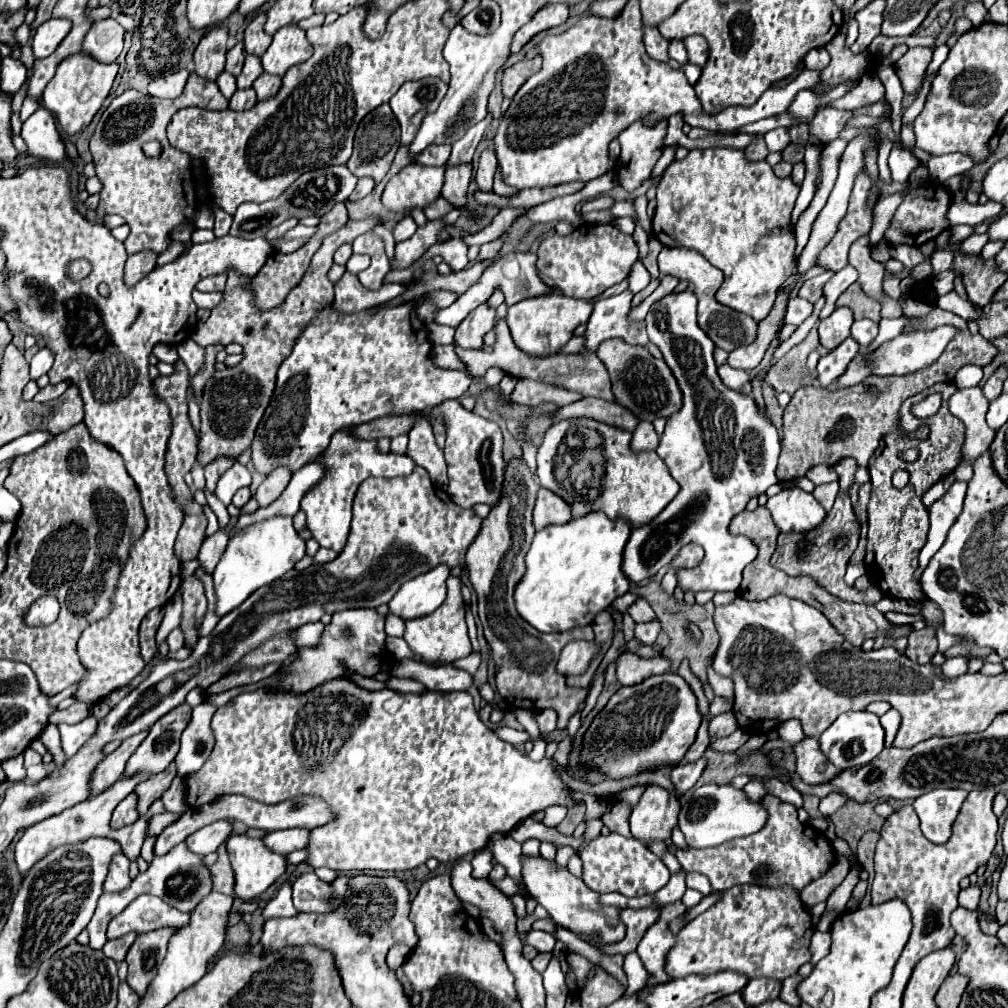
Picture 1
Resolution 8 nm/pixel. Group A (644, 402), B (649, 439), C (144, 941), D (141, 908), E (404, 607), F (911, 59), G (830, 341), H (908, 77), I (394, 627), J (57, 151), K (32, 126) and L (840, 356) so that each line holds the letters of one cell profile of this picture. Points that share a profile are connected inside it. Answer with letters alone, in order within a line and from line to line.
A
B
C
D
E
F H
G
I
J K
L

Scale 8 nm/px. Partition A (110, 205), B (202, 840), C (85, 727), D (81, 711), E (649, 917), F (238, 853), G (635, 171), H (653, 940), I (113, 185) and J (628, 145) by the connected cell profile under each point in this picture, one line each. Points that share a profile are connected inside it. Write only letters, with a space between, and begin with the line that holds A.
A I
B
C
D
E
F
G J
H

